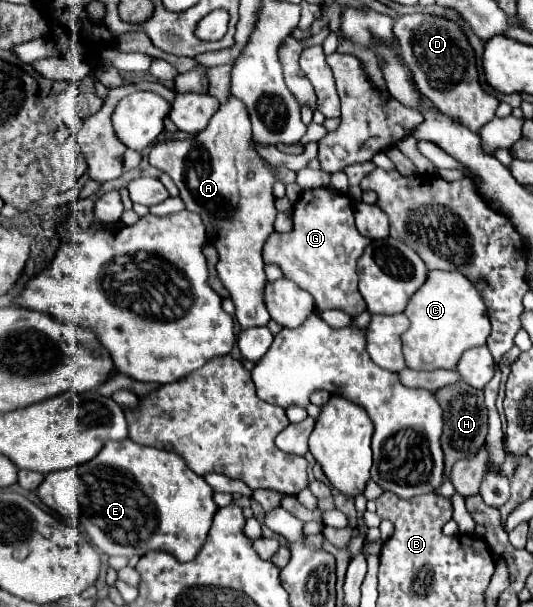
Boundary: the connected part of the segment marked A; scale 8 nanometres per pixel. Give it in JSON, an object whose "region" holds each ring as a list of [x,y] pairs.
{"region":[[[229,95],[227,103],[219,107],[201,133],[183,141],[157,141],[149,153],[149,163],[167,173],[179,187],[179,197],[185,207],[201,215],[207,227],[207,239],[219,253],[217,273],[231,293],[241,329],[267,325],[271,317],[263,299],[267,277],[263,271],[261,247],[269,233],[273,233],[273,221],[277,217],[273,185],[279,179],[275,167],[255,149],[245,103]]]}

